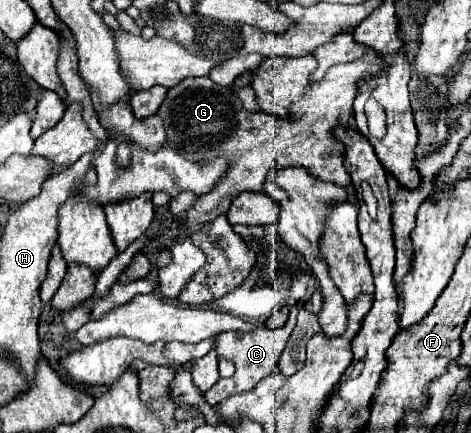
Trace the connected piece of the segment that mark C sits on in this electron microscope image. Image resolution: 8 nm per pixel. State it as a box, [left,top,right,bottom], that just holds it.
[203,306,297,406]

